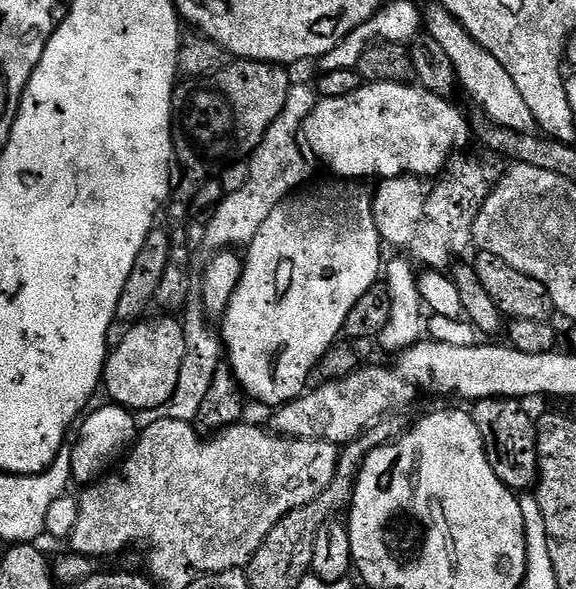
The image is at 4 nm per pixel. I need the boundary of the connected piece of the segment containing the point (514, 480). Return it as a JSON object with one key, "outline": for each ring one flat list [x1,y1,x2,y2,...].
{"outline":[[480,399,473,404,474,424,482,438,492,473,515,493,529,492,535,486,538,472,536,423,526,416,517,399]]}

